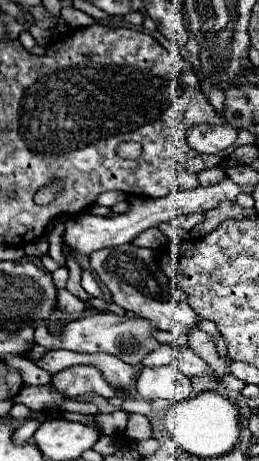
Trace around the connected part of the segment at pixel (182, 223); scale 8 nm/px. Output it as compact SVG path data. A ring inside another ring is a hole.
M186 214L186 216L180 216L178 220L172 220L172 222L184 230L192 230L194 224L198 224L202 220L204 220L204 214Z

